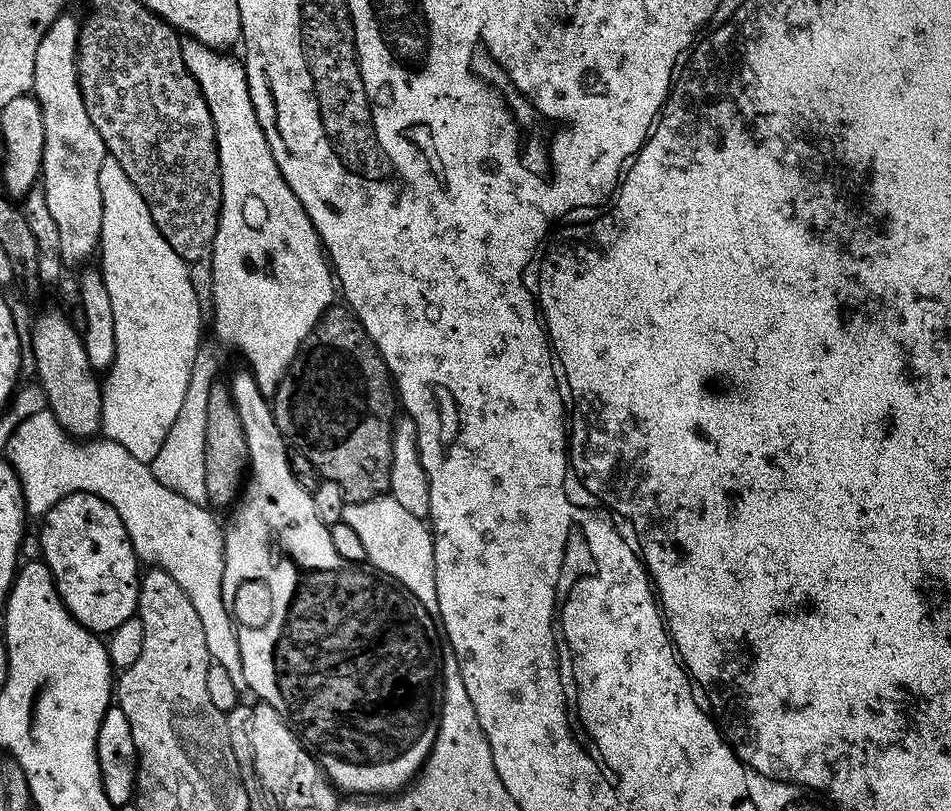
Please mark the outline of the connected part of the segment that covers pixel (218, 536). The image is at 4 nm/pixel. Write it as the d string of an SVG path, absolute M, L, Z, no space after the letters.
M48 408L22 421L7 440L2 454L15 470L20 485L23 486L25 511L31 517L32 515L36 518L43 517L62 498L78 492L94 494L96 497L102 498L108 505L113 506L126 526L137 559L159 567L170 574L194 602L194 610L198 611L198 616L202 619L203 630L206 632L209 659L226 669L230 681L238 693L239 703L251 705L257 701L253 688L246 682L235 621L224 601L224 591L222 590L222 575L225 574L223 527L221 523L218 524L210 514L212 512L205 505L190 502L177 491L164 486L153 474L151 467L140 462L138 458L134 458L124 446L107 438L92 438L82 441L72 437Z

